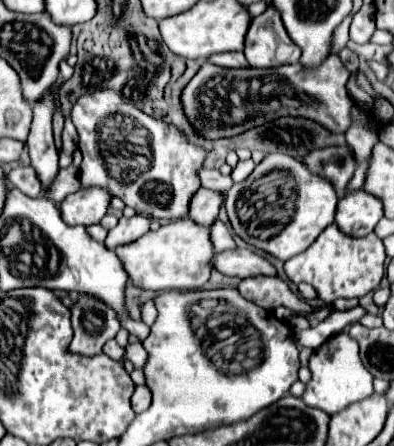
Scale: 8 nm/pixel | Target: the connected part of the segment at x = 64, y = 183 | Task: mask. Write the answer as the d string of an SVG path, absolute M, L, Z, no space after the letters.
M69 166L69 168L59 170L55 184L47 192L43 192L43 198L53 200L53 202L61 202L65 196L69 196L77 190L81 190L81 184L79 184L79 178L77 178L77 168Z

